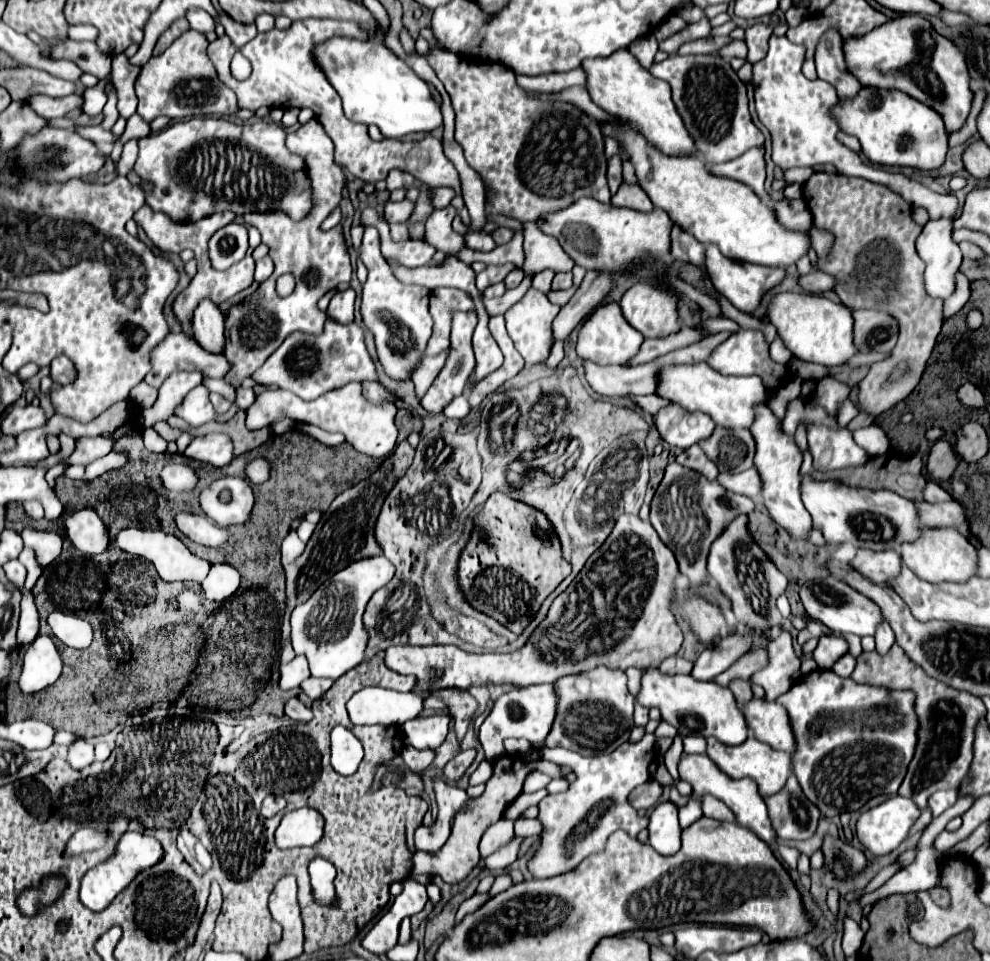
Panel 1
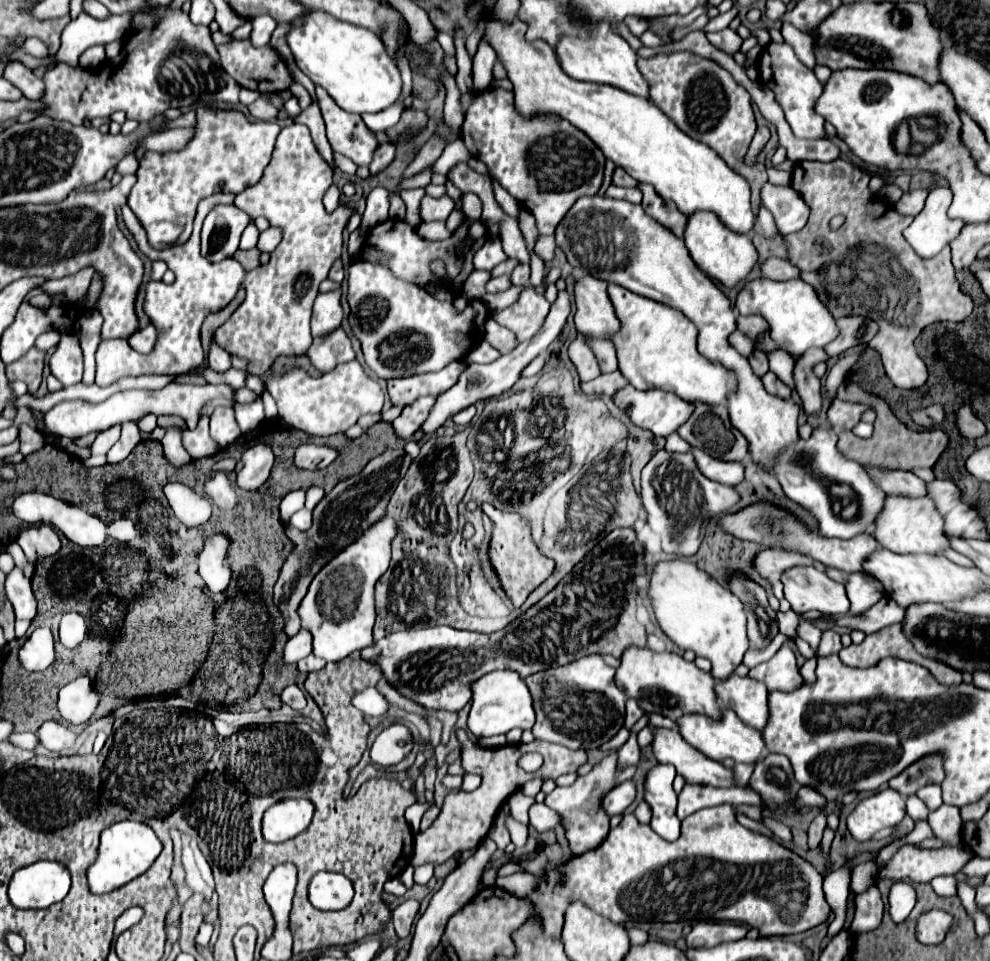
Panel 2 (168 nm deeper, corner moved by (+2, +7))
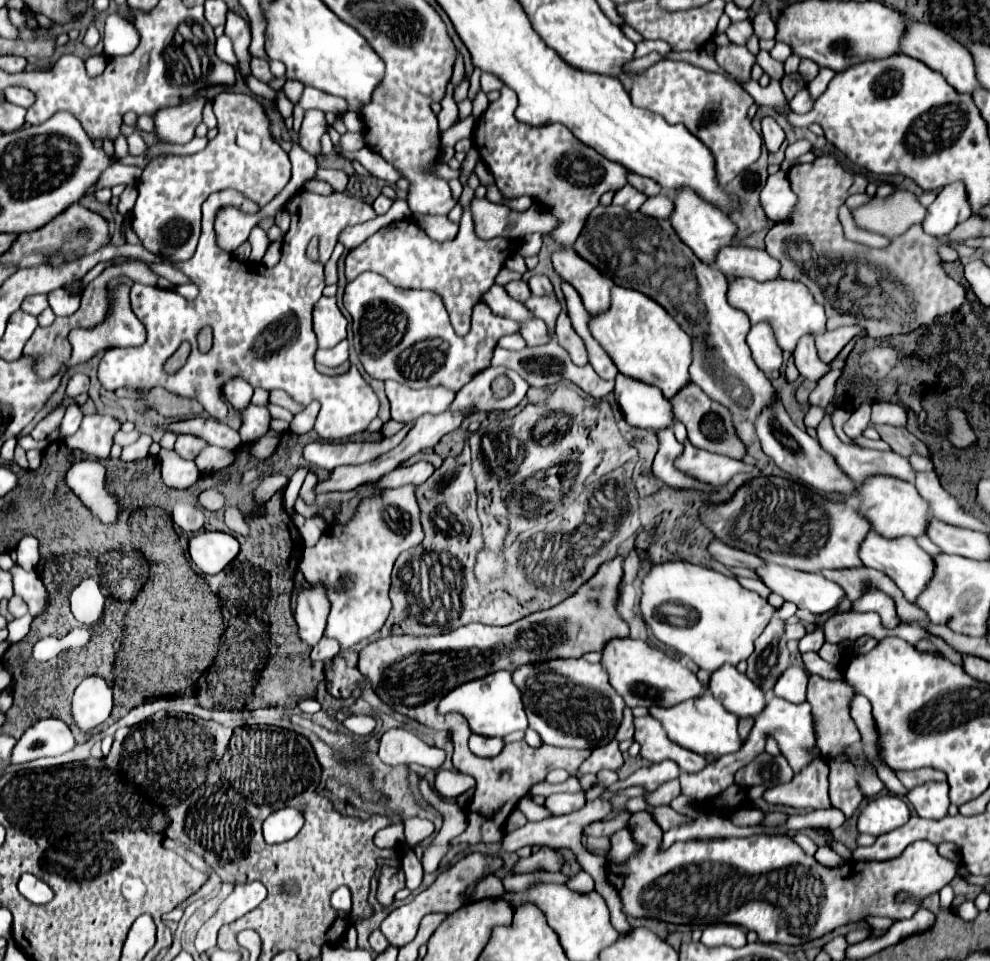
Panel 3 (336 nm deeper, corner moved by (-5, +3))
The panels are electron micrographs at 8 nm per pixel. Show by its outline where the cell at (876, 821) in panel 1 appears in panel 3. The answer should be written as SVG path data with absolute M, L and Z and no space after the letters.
M894 794L878 796L872 802L868 802L868 806L860 812L858 832L880 836L894 828L900 828L902 824L908 822L908 818L910 818L910 810L902 798Z

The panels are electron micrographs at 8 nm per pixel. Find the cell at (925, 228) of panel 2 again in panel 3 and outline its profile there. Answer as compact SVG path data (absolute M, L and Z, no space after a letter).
M946 184L928 206L928 212L930 216L924 220L924 232L932 236L946 236L956 224L972 216L964 184Z

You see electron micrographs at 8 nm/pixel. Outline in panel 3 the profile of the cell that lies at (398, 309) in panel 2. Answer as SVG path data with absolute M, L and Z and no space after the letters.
M364 272L346 286L344 306L352 314L354 348L368 376L376 380L396 380L410 388L442 386L458 392L472 376L490 366L498 340L504 334L518 332L516 322L494 316L484 302L478 302L472 312L470 334L458 338L444 302L436 292L400 290L374 272Z

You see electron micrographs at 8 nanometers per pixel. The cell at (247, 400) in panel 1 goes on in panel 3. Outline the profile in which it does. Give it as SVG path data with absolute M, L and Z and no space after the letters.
M272 390L270 392L270 402L272 404L278 404L278 406L282 406L286 410L290 410L292 414L298 414L298 412L304 410L304 406L302 404L296 404L284 390Z

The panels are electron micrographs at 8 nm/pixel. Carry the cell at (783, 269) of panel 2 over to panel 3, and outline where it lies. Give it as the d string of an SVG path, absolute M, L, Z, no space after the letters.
M724 246L716 256L716 268L724 276L748 276L754 280L778 278L780 264L762 248L752 246Z

